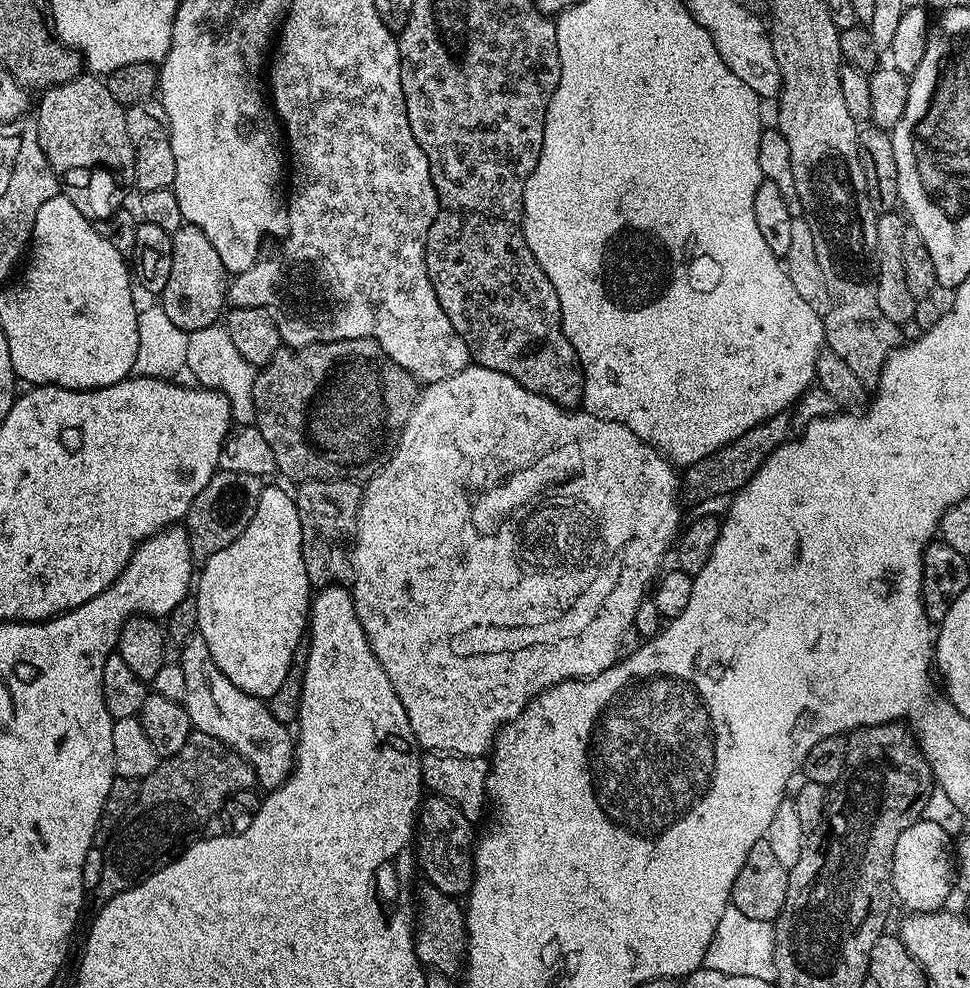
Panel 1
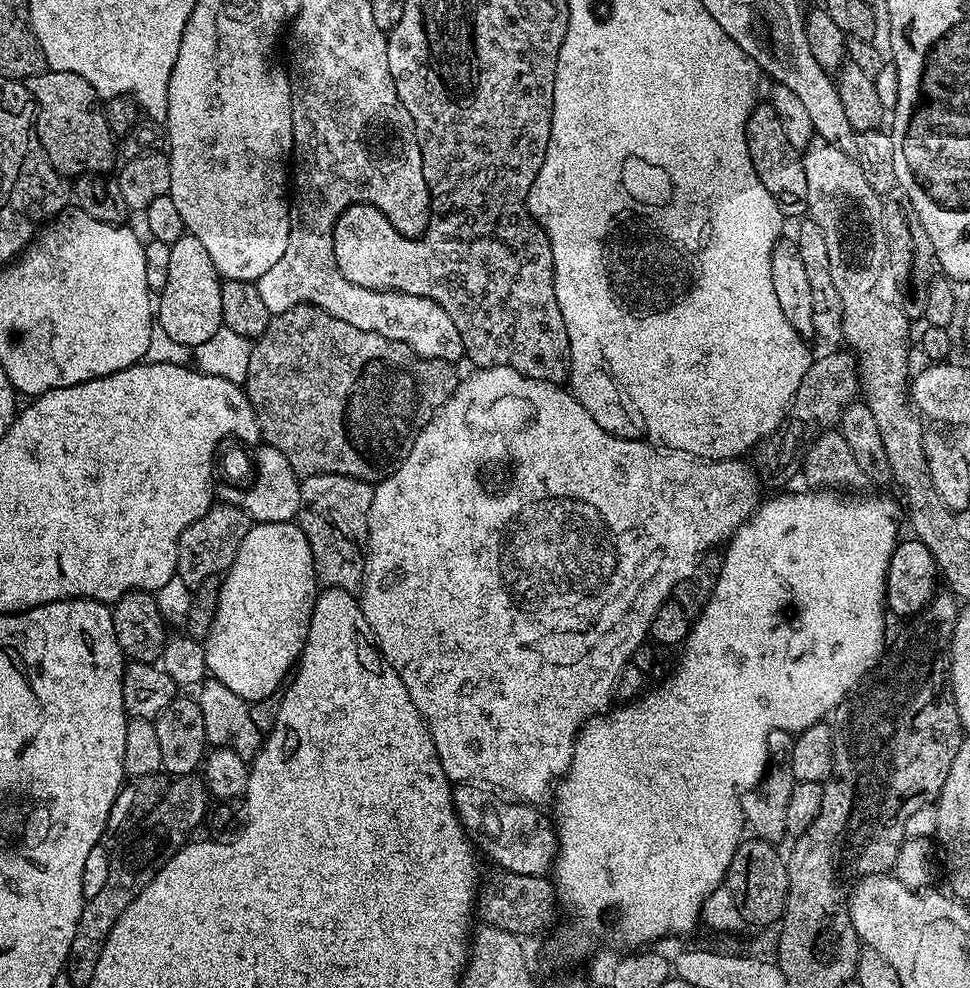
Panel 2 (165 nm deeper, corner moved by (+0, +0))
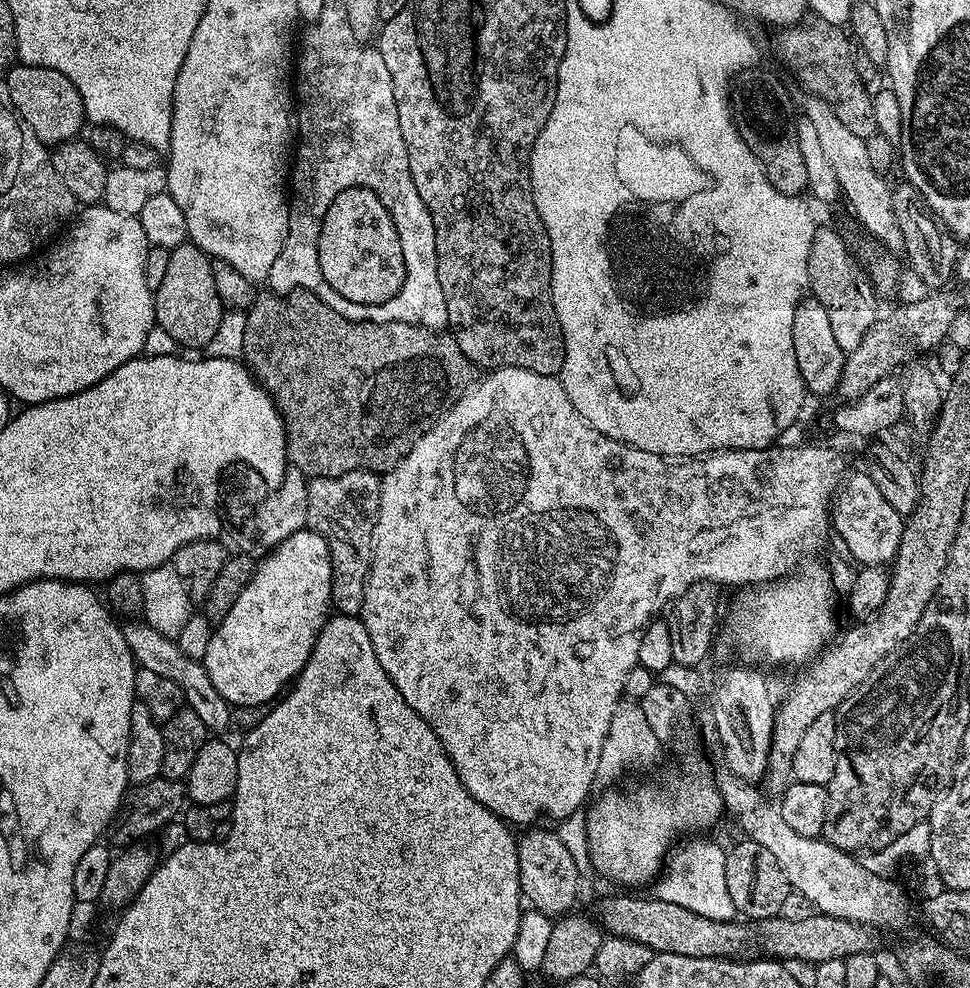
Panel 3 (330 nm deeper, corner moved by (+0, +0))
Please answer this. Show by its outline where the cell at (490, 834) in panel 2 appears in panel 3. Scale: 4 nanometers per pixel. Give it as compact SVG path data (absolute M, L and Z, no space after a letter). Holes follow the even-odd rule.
M533 827L519 837L520 853L518 870L520 871L520 891L523 899L528 900L544 916L559 918L573 911L572 903L576 900L576 891L580 888L580 869L570 858L570 850L562 846L562 838L555 832Z

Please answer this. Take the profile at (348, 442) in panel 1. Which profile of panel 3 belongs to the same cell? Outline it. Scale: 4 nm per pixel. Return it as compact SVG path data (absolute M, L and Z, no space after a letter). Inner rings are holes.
M271 290L257 295L249 308L246 318L246 346L243 359L257 382L268 392L268 397L276 403L280 416L284 419L284 433L288 439L288 463L293 468L302 470L302 474L309 478L334 478L351 472L374 472L383 474L391 470L403 456L410 454L410 450L434 427L437 420L448 409L462 398L462 394L472 387L478 379L478 369L475 364L462 354L458 342L447 331L434 328L423 328L406 322L370 322L369 320L351 320L342 318L338 310L330 310L322 298L318 298L309 292L285 292L277 294Z

